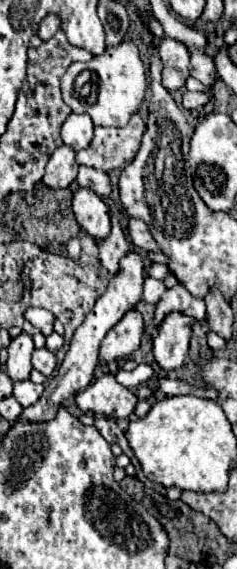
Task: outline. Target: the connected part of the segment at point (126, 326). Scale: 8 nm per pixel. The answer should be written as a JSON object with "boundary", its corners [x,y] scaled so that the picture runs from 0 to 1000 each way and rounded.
{"boundary":[[[553,543],[435,596],[418,613],[418,634],[435,641],[460,641],[477,634],[536,631],[553,620],[570,620],[570,613],[586,613],[595,589],[603,561],[570,543]]]}

